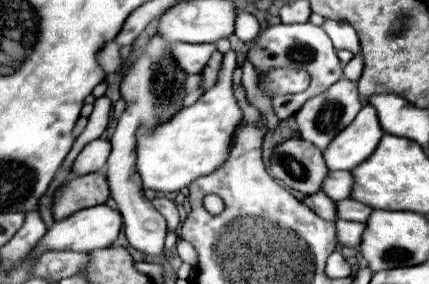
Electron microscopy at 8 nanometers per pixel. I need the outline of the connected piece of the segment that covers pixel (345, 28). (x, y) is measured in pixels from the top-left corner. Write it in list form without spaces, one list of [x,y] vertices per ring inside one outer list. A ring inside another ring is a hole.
[[[326,21],[322,25],[322,29],[328,33],[328,37],[332,39],[334,49],[348,49],[354,55],[358,55],[360,43],[358,43],[358,35],[356,31],[350,27],[350,23],[342,23],[342,21]]]

